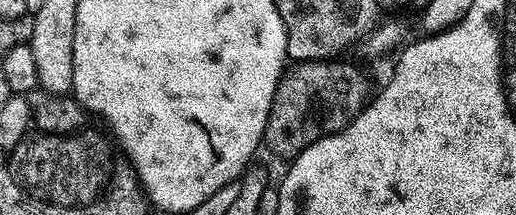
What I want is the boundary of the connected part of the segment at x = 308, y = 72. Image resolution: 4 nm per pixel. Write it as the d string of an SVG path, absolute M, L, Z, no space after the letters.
M320 60L318 62L301 62L292 65L290 69L284 73L283 79L277 84L277 92L273 96L273 104L271 105L271 111L267 117L267 127L263 133L262 145L268 146L273 153L279 158L284 160L290 160L296 158L305 148L309 148L309 144L313 144L321 137L321 130L315 127L315 86L327 86L330 82L355 82L343 95L339 98L339 106L335 106L327 114L327 122L332 131L342 130L365 105L365 97L363 93L366 92L367 86L361 81L363 74L359 70L354 70L351 66L341 66L337 63L337 60Z

